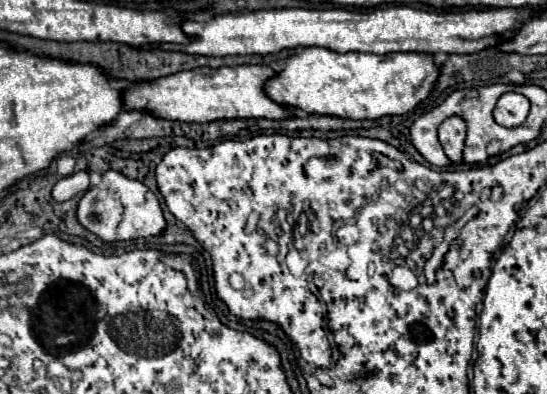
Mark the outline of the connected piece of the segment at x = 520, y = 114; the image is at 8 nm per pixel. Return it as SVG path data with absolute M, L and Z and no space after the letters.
M507 92L499 98L495 110L493 110L493 116L495 116L495 122L505 126L505 128L517 128L525 122L529 114L529 100L523 96L523 94L517 94L517 92Z

